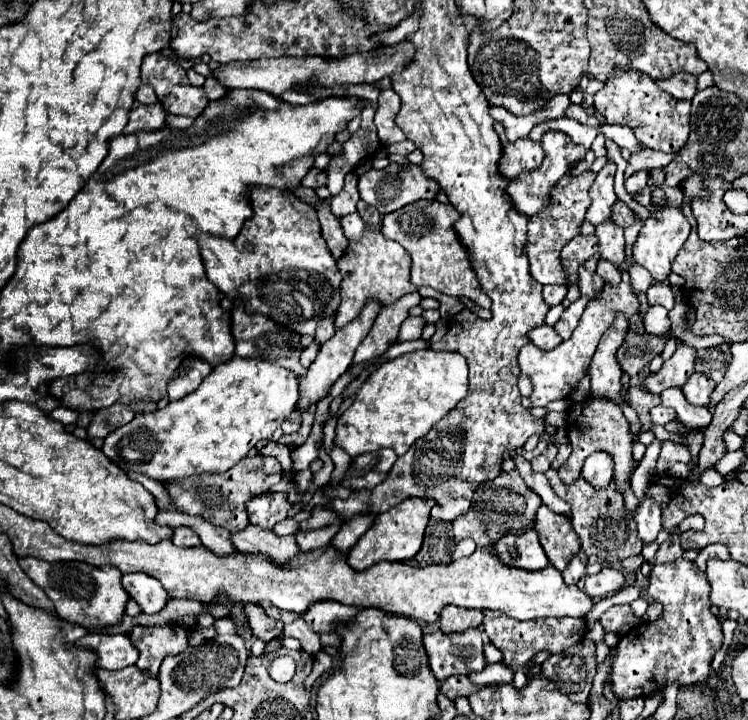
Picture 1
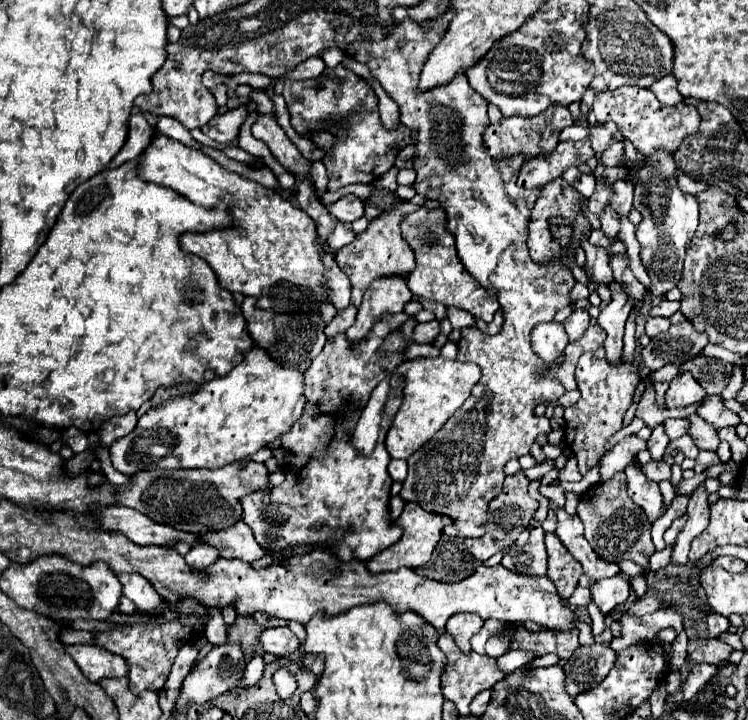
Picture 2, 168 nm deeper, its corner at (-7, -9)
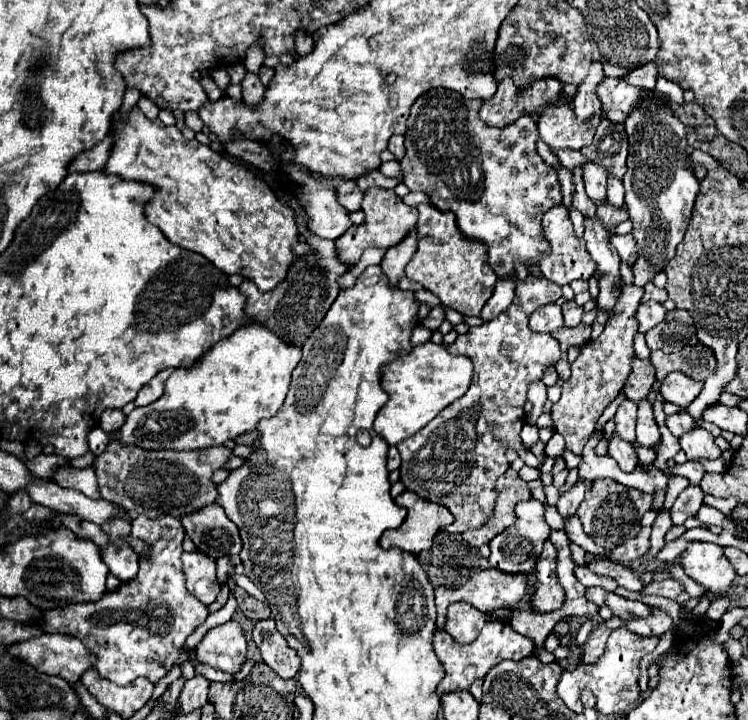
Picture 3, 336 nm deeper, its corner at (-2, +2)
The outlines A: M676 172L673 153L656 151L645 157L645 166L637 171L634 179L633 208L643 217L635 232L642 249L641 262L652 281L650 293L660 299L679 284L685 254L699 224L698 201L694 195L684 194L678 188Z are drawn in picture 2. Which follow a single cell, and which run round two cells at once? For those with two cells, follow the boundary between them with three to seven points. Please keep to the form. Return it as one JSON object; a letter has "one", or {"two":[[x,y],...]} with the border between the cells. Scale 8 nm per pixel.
{"A":"one"}

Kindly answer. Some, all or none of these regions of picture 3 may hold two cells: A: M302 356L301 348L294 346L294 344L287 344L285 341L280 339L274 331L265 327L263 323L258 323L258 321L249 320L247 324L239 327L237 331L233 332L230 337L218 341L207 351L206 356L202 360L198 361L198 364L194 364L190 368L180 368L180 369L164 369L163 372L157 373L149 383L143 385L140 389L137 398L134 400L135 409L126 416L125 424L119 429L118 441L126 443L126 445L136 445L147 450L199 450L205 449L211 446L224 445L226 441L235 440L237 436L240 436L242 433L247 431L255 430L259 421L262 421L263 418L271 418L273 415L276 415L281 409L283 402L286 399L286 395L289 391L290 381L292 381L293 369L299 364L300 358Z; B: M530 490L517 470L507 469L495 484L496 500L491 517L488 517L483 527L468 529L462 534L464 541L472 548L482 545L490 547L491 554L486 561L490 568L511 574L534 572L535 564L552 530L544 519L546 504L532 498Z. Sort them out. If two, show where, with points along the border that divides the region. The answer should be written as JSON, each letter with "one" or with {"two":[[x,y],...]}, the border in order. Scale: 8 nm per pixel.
{"A":{"two":[[174,369],[166,379],[162,394],[153,402],[136,407]]},"B":{"two":[[531,498],[521,500],[513,508],[514,520],[488,544]]}}

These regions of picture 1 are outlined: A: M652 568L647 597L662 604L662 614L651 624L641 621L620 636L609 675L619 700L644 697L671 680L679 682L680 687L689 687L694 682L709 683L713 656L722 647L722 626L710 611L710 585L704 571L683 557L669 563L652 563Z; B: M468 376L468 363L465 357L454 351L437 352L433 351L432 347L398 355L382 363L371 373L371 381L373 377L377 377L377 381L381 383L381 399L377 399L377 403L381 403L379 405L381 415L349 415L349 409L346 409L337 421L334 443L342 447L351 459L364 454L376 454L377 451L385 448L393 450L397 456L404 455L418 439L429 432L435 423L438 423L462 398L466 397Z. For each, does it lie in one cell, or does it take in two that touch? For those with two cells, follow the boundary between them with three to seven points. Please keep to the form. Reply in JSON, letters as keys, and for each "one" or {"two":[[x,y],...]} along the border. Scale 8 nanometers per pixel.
{"A":"one","B":"one"}

